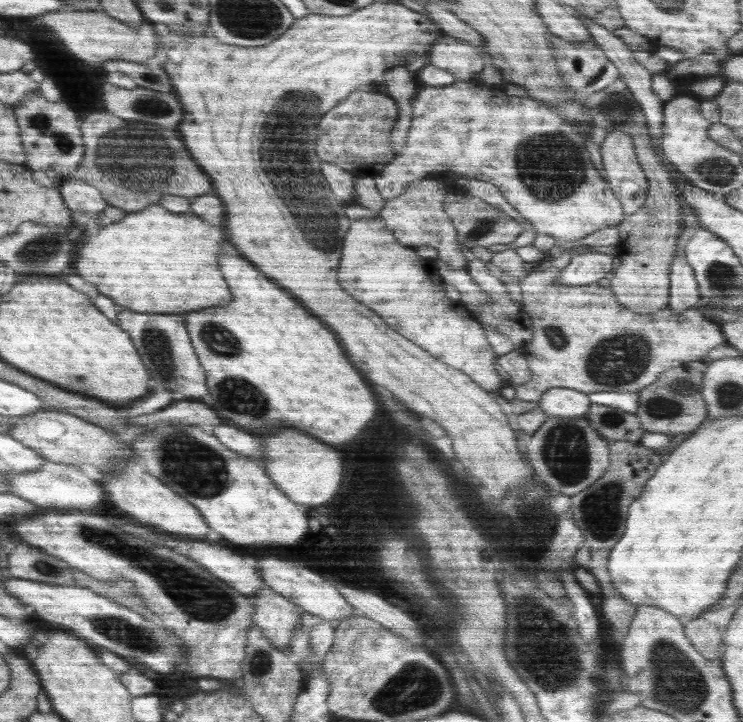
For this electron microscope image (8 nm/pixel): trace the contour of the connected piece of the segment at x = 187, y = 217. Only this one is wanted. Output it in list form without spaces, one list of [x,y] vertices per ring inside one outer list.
[[[148,206],[140,212],[128,212],[120,222],[102,226],[96,236],[88,236],[78,245],[74,258],[74,272],[86,282],[94,284],[104,296],[110,296],[116,304],[134,312],[192,312],[198,308],[228,304],[232,300],[230,290],[218,270],[216,256],[224,250],[222,230],[206,224],[194,214],[172,214],[162,206]]]

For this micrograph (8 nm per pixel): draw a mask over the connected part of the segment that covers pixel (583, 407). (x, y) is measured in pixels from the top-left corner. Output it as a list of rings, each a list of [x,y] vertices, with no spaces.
[[[549,388],[537,404],[549,416],[585,418],[591,402],[585,392],[571,388]]]

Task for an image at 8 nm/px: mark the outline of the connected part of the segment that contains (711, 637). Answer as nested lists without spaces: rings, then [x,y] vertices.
[[[702,618],[685,621],[683,627],[685,635],[690,639],[692,646],[704,658],[716,662],[721,660],[722,652],[718,652],[718,644],[720,644],[720,632],[718,632],[718,628],[710,626]]]

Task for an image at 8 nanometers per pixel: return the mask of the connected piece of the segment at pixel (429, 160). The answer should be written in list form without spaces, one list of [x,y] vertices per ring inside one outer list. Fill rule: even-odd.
[[[456,81],[446,86],[426,86],[416,93],[411,104],[411,127],[401,154],[374,176],[375,186],[384,199],[402,196],[406,185],[427,179],[431,174],[455,172],[458,176],[474,177],[474,180],[494,184],[510,207],[518,211],[538,233],[555,239],[577,241],[606,226],[622,223],[622,202],[618,201],[608,182],[596,170],[582,134],[572,124],[530,97],[502,96],[496,88],[490,90],[478,84],[479,81]]]

